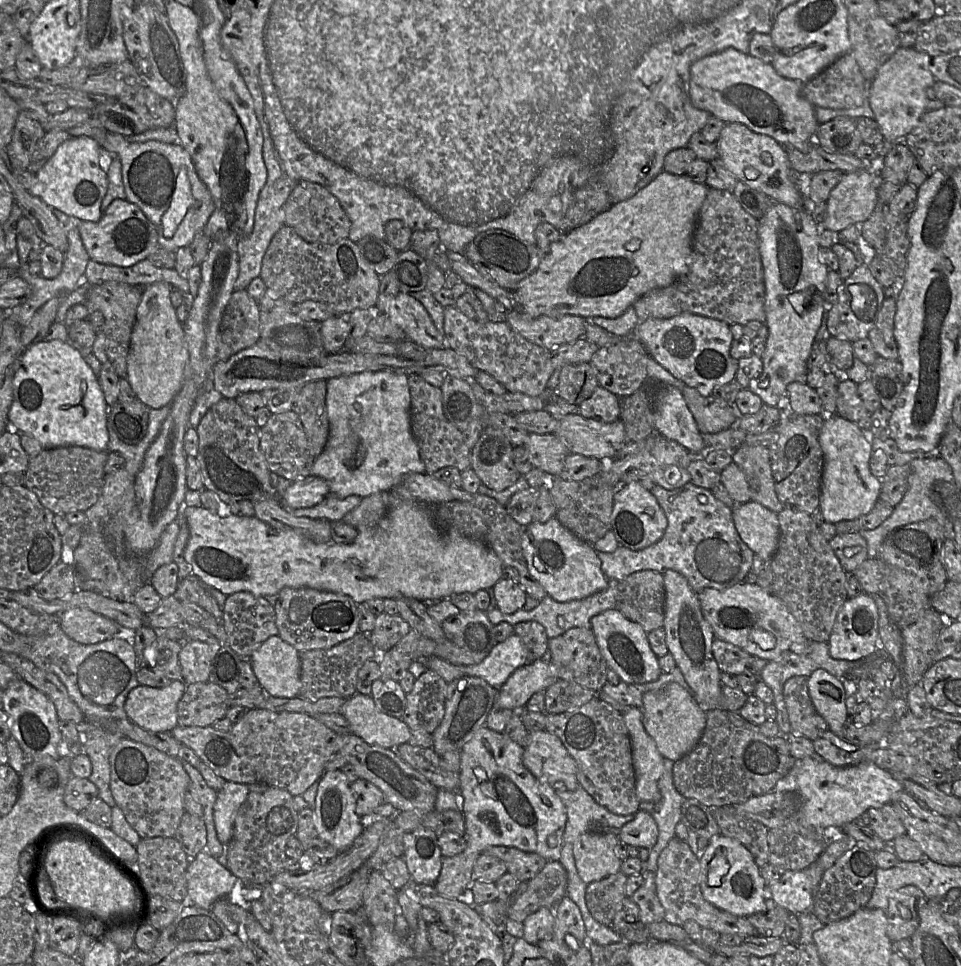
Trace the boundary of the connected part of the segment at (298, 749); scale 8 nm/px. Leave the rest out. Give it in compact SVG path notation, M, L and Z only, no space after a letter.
M255 708L249 709L246 711L243 718L235 723L232 729L228 732L221 732L214 729L212 726L207 727L197 727L197 726L176 726L172 731L169 732L176 740L178 740L181 744L186 745L191 748L199 758L211 767L215 773L226 781L231 781L235 783L243 783L243 784L267 784L269 786L275 786L278 788L282 788L290 792L293 796L303 795L303 793L316 781L318 781L323 773L325 772L325 767L331 757L337 753L340 749L340 736L325 726L322 722L320 722L316 717L310 716L305 713L296 713L296 712L275 712L270 711L263 708Z

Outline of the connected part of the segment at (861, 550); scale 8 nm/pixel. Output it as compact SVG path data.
M861 533L837 534L829 543L846 573L852 573L868 559L867 542Z

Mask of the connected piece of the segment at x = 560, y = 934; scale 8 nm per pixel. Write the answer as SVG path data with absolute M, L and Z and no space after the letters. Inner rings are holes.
M566 895L553 909L555 941L565 943L565 935L571 934L577 939L580 947L589 943L580 909L569 896Z

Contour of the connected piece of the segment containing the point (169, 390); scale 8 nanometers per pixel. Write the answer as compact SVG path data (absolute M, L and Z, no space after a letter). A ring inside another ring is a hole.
M164 281L143 288L127 357L126 379L137 398L151 409L172 403L182 387L184 369L189 360L183 323L171 304L171 290L172 286Z

